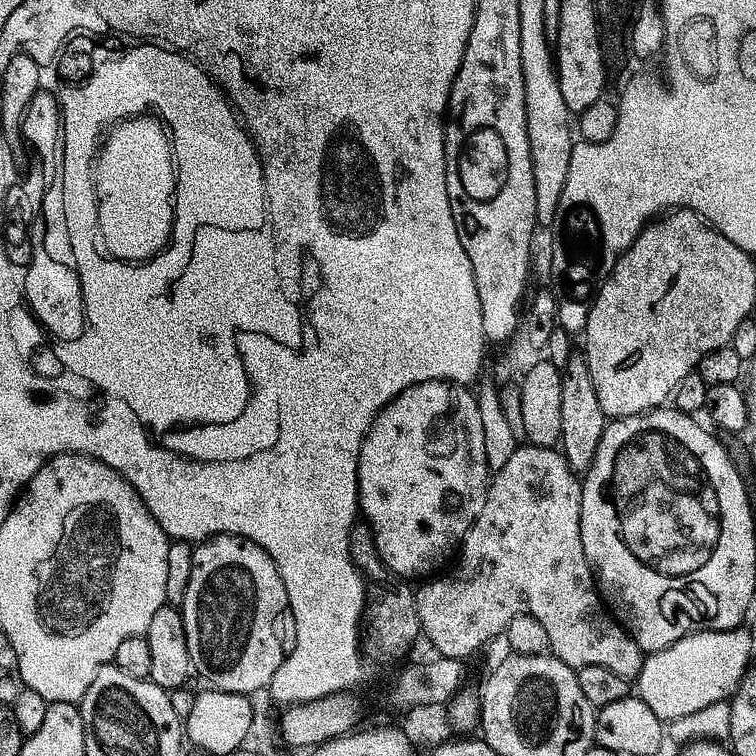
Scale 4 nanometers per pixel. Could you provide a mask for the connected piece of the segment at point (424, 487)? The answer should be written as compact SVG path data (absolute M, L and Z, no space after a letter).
M430 381L425 384L414 386L406 390L392 401L387 408L380 411L380 417L374 422L370 434L366 434L362 454L360 455L360 465L358 466L358 482L360 483L360 512L368 519L368 524L372 527L372 536L376 539L376 552L384 559L384 564L393 572L393 577L403 578L412 582L415 576L428 578L433 575L432 568L436 568L448 555L455 553L462 543L462 537L472 529L472 524L476 520L478 511L478 496L472 489L472 444L468 441L468 432L456 421L456 404L452 401L453 389L442 381Z

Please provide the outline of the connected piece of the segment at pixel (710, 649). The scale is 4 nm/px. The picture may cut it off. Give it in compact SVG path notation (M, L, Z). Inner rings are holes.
M733 630L717 635L715 638L687 638L679 640L666 650L651 653L638 681L639 699L644 700L646 706L650 706L650 710L654 710L654 714L664 722L689 717L698 710L727 701L739 688L745 672L753 663L752 644L748 640L740 640L740 634L739 631Z

